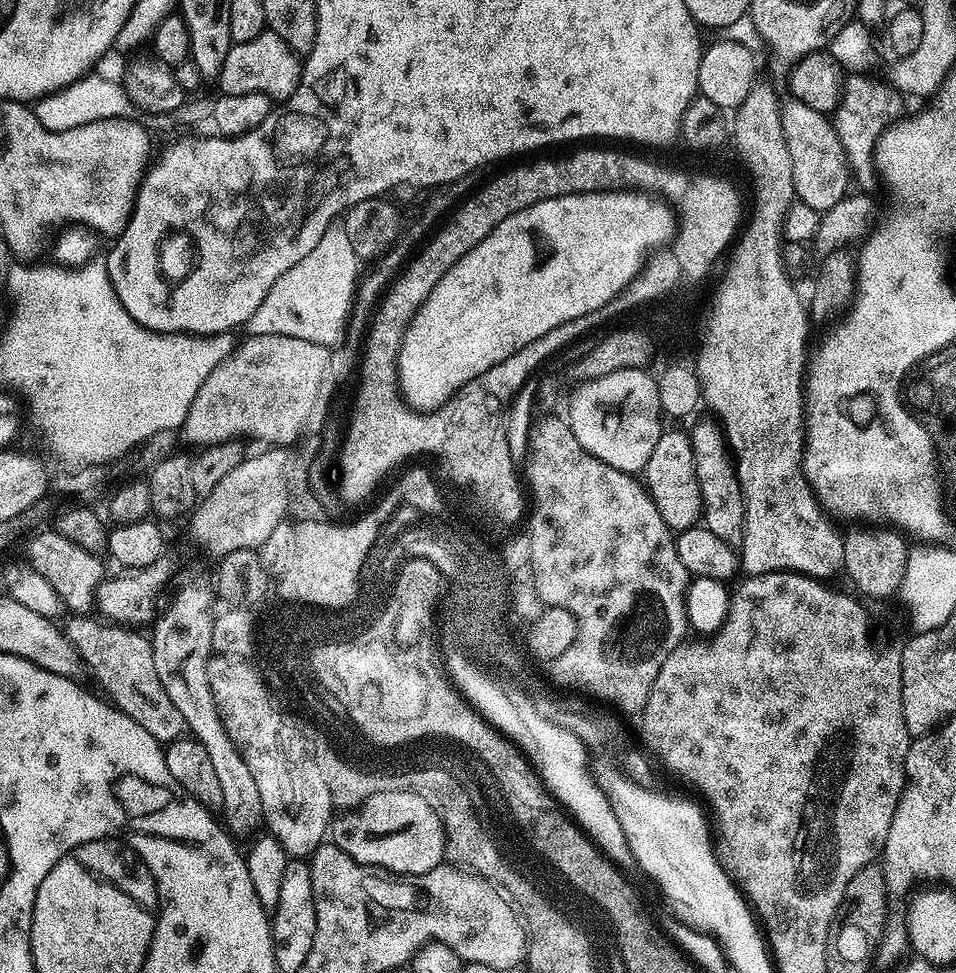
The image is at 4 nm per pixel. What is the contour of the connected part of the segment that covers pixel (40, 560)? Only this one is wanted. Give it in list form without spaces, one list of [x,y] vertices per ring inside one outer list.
[[[54,530],[40,532],[28,540],[27,567],[42,574],[42,578],[46,578],[50,586],[54,586],[65,609],[72,614],[88,614],[91,613],[88,611],[93,611],[96,588],[106,576],[104,564],[100,560],[103,559],[97,553],[82,550],[82,546],[74,546],[70,538],[62,538],[62,534]]]

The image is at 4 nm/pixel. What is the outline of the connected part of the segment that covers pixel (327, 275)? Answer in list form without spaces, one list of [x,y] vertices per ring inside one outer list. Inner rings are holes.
[[[343,219],[332,220],[326,228],[326,233],[318,240],[314,249],[306,254],[297,265],[286,270],[276,282],[272,284],[270,292],[266,294],[262,304],[250,315],[242,326],[244,334],[249,336],[265,336],[266,334],[282,334],[283,337],[300,338],[303,341],[314,342],[316,345],[333,347],[332,344],[341,343],[345,337],[347,319],[351,313],[351,306],[355,296],[355,289],[360,276],[360,261],[354,254],[350,238],[346,235]]]

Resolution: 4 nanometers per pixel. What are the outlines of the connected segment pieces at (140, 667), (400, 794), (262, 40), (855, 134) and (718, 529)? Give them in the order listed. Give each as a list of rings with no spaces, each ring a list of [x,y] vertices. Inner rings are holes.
[[[72,618],[66,624],[66,631],[74,646],[83,657],[85,665],[97,676],[105,688],[107,699],[115,704],[121,712],[125,712],[142,730],[154,734],[161,742],[179,740],[185,735],[186,727],[181,711],[170,702],[166,695],[166,686],[162,686],[158,678],[158,669],[154,666],[154,650],[152,641],[140,632],[131,632],[128,626],[117,626],[103,619]]]
[[[413,790],[378,792],[355,807],[341,811],[330,825],[330,840],[346,850],[350,858],[397,872],[399,876],[421,876],[445,859],[444,825],[440,823],[440,814],[419,791]]]
[[[265,31],[258,34],[250,42],[233,44],[230,54],[226,56],[226,62],[222,64],[219,91],[223,94],[266,94],[273,102],[283,102],[294,94],[296,87],[300,85],[302,71],[301,57],[278,34]]]
[[[852,74],[845,79],[840,105],[831,117],[834,130],[842,142],[842,150],[848,159],[851,179],[855,183],[857,180],[864,190],[868,190],[872,180],[874,184],[874,157],[878,138],[906,112],[905,97],[891,83],[882,84],[870,77],[868,74]]]
[[[700,424],[690,432],[693,452],[696,455],[698,482],[701,484],[701,500],[704,503],[702,524],[709,528],[722,542],[736,546],[744,539],[744,491],[740,488],[740,477],[733,453],[719,429],[714,430],[710,424]]]

